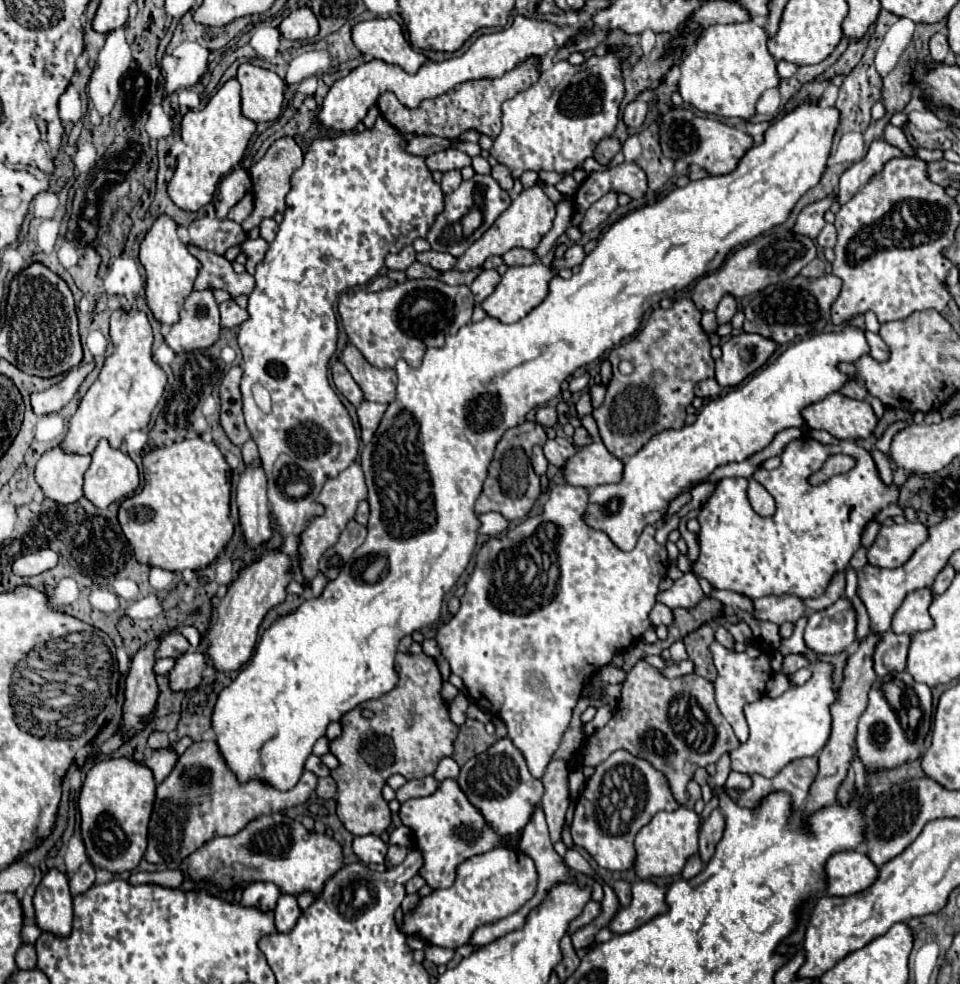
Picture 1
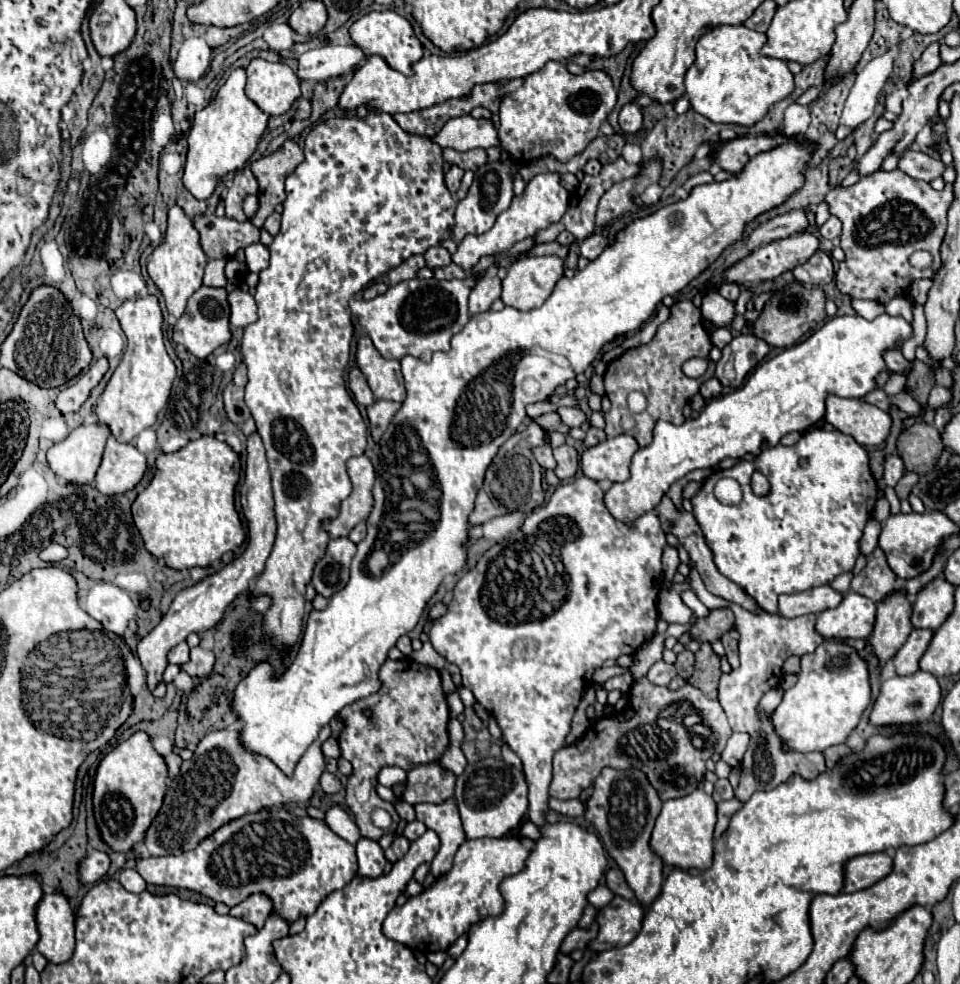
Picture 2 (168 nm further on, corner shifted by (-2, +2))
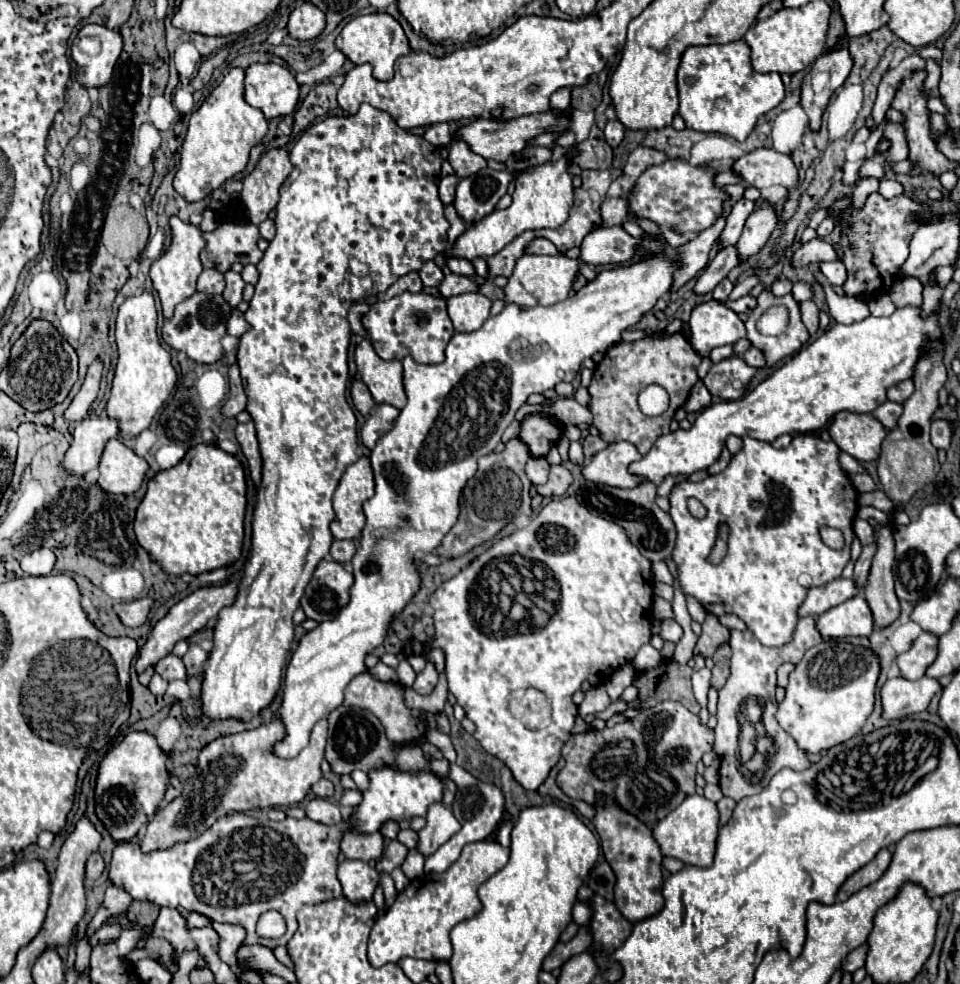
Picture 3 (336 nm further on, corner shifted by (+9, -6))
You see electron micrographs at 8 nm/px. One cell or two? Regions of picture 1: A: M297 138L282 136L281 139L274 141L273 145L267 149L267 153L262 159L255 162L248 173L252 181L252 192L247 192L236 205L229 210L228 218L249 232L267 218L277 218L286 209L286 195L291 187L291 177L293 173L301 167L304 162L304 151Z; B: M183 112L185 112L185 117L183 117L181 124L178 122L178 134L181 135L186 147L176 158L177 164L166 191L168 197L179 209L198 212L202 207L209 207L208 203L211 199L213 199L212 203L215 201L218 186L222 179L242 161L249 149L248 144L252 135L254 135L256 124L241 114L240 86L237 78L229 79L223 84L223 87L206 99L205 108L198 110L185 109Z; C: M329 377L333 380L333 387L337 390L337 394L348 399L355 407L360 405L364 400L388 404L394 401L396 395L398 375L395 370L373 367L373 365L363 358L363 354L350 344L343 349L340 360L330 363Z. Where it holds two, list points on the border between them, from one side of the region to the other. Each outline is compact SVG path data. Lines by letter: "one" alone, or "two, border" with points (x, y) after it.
A: two, border (252, 192), (252, 210), (239, 223)
B: one
C: two, border (340, 360), (362, 392), (364, 399)

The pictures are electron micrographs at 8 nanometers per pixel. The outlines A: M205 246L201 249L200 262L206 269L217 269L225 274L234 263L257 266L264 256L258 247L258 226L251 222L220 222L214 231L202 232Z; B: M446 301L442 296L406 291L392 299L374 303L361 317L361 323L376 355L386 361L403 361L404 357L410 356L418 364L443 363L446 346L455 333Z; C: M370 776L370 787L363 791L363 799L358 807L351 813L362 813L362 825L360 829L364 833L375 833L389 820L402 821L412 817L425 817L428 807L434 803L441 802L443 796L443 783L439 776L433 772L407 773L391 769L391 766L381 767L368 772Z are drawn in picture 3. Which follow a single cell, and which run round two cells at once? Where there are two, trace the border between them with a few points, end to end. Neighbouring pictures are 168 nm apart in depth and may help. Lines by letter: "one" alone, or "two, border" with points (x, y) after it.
A: one
B: one
C: one

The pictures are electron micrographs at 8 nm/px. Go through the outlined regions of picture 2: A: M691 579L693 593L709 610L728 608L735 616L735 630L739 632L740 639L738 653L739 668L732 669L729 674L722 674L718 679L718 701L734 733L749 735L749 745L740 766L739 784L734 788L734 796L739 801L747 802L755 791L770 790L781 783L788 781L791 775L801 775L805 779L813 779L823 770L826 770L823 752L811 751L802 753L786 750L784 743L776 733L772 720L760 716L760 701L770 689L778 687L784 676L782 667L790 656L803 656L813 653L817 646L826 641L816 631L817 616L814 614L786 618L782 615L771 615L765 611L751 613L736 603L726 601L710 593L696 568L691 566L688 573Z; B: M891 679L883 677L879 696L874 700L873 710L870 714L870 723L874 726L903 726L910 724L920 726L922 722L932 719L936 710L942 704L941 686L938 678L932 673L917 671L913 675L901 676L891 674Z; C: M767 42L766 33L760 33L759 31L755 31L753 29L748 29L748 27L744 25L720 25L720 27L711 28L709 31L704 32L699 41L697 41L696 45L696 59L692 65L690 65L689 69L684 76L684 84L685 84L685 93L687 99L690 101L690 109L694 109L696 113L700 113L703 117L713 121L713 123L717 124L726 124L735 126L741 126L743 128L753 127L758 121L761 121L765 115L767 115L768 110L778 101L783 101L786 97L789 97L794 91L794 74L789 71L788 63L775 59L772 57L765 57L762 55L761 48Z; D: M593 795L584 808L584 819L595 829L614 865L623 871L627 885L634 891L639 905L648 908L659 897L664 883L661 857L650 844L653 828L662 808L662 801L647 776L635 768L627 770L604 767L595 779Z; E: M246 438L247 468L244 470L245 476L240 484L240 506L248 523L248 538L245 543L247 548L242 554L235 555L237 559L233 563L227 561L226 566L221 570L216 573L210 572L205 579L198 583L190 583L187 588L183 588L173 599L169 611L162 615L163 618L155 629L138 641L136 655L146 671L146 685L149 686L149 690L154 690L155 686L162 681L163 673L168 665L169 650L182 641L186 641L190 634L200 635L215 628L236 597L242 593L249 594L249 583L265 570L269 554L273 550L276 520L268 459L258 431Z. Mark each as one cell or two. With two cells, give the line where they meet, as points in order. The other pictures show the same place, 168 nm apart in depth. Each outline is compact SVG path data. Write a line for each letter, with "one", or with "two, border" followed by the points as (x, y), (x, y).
A: one
B: one
C: one
D: one
E: one

